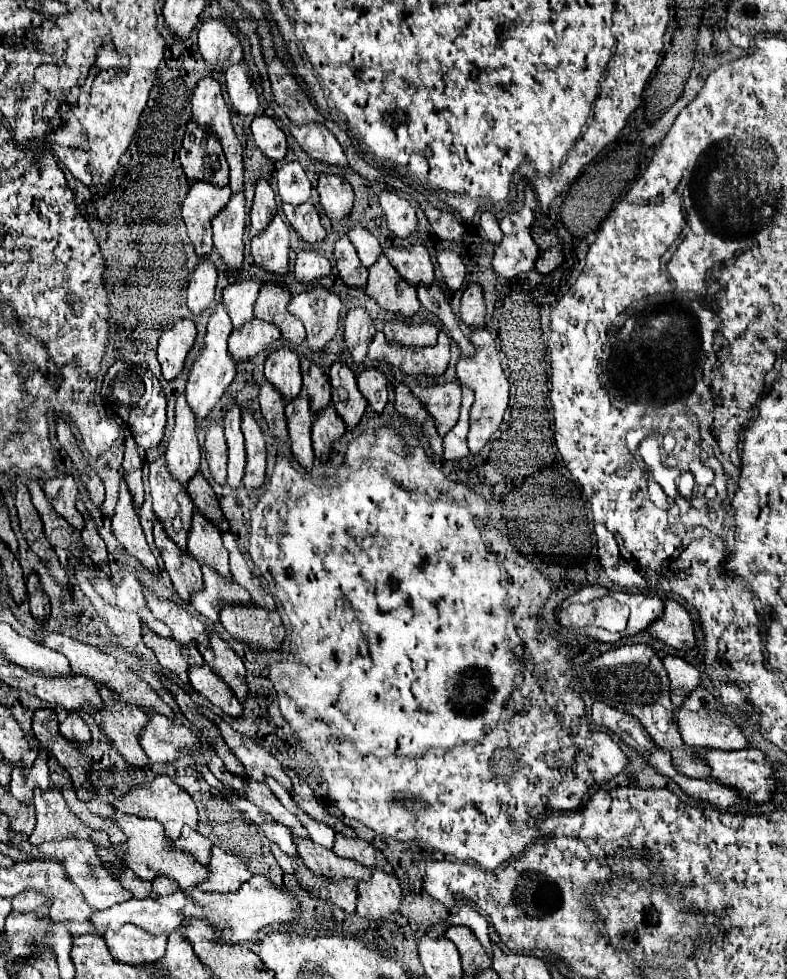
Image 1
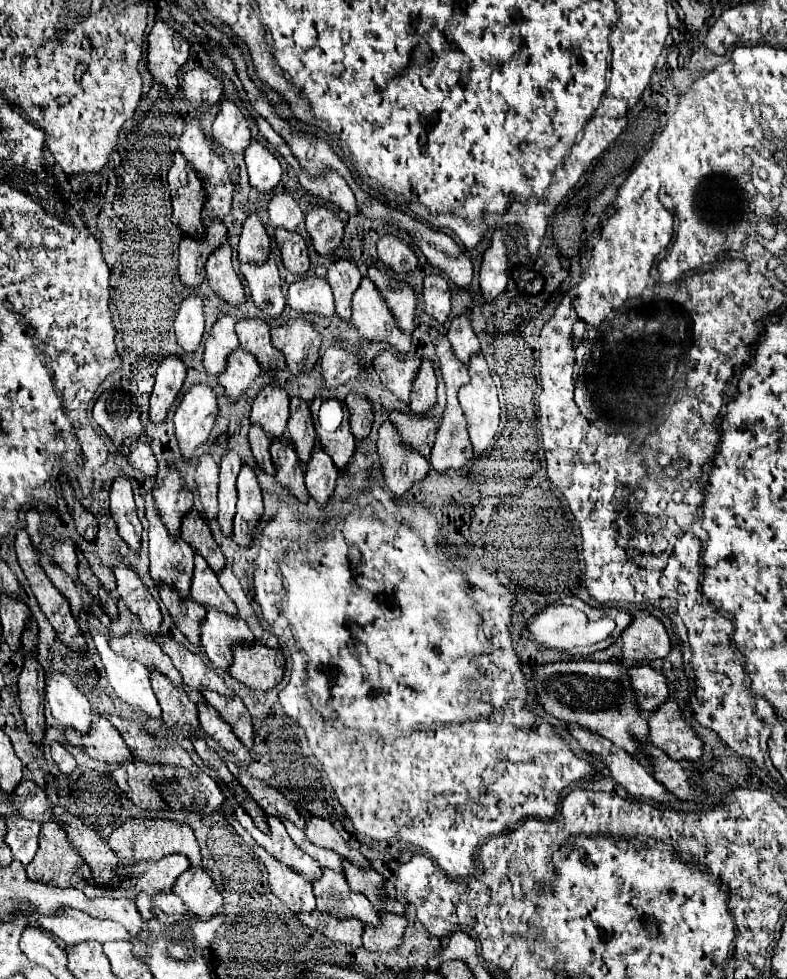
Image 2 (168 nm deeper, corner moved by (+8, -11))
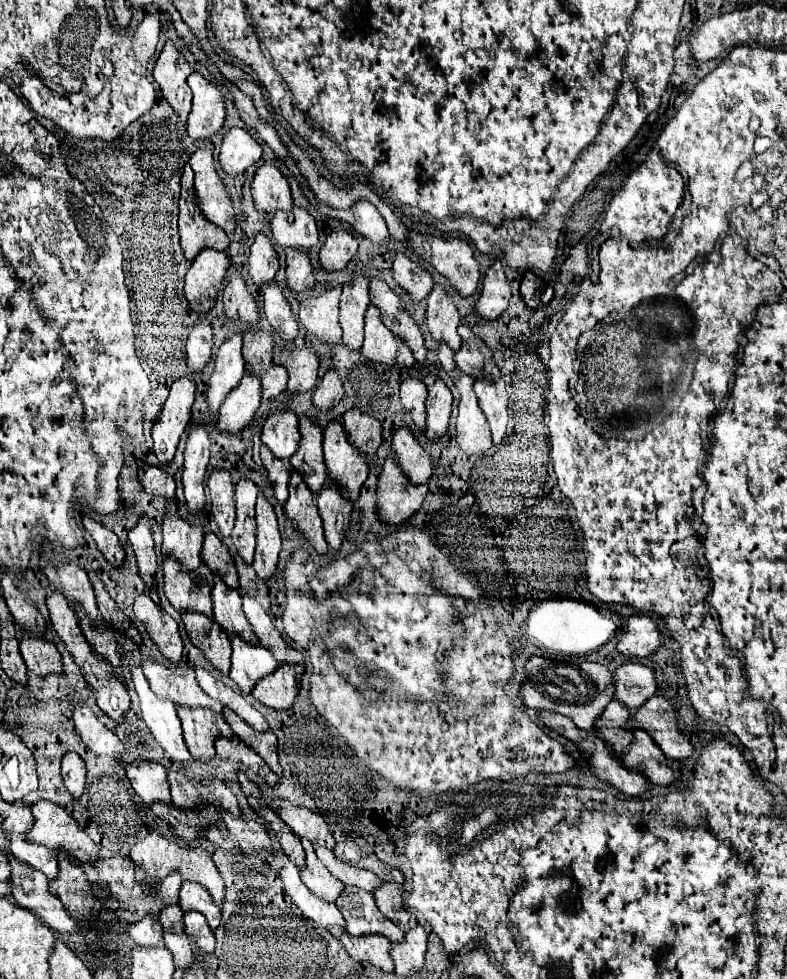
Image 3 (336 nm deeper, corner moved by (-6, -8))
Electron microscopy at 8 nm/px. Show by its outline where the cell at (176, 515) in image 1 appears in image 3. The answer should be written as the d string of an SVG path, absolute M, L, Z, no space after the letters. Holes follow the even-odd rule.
M165 559L163 563L165 575L165 597L179 611L195 611L205 617L213 617L211 611L211 589L213 589L213 573L207 571L205 565L199 569L185 573L175 559Z

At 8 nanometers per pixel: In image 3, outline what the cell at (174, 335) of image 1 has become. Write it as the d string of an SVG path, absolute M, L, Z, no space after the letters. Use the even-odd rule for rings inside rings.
M181 377L171 385L171 393L159 419L155 421L151 435L155 443L155 455L161 463L169 463L177 451L179 437L191 419L191 405L195 401L195 383L191 377Z

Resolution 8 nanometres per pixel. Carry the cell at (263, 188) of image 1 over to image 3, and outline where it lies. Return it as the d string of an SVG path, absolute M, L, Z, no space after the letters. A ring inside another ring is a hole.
M257 235L251 249L249 249L249 275L255 285L265 285L273 281L275 273L279 271L277 253L273 241L265 235Z

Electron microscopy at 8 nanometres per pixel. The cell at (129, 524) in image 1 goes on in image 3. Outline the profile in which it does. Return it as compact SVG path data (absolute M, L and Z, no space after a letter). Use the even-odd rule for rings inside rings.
M141 593L135 603L133 611L137 619L145 625L151 641L157 645L157 649L165 655L169 663L181 663L183 661L183 643L179 637L177 623L171 615L167 615L163 609L159 609L149 593Z

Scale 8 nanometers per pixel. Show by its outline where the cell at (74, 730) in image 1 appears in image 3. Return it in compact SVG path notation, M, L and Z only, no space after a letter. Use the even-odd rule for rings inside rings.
M65 753L61 759L61 777L73 799L79 799L85 789L85 763L77 753Z

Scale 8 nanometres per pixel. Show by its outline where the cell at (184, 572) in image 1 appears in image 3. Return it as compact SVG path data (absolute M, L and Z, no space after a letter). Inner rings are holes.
M183 613L181 619L189 641L201 649L201 653L217 671L227 675L231 669L231 645L221 627L213 619L207 619L199 613Z

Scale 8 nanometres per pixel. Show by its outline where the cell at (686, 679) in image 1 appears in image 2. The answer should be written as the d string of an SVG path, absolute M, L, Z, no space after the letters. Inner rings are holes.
M651 666L629 668L629 676L631 676L631 684L637 692L637 700L639 700L641 710L653 712L663 702L667 702L667 698L669 698L667 678L661 676L659 672L655 672Z

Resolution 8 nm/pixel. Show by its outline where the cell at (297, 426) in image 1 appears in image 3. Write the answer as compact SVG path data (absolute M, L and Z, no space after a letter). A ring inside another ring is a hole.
M291 473L289 499L285 503L285 517L301 531L301 535L315 547L319 555L327 553L327 541L323 537L323 525L315 499L299 473Z

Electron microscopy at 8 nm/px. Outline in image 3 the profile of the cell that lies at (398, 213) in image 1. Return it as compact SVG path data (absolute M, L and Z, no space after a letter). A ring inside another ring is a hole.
M403 251L395 255L393 263L393 279L399 287L403 287L411 299L411 303L423 301L431 289L433 289L433 279L431 275L415 261L411 261Z

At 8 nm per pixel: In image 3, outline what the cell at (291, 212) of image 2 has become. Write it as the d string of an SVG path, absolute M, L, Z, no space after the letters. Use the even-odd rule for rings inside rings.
M295 207L293 209L295 221L289 223L283 211L277 211L271 219L271 235L273 241L279 243L281 247L291 247L291 249L303 249L309 251L319 243L319 229L315 219L305 211Z

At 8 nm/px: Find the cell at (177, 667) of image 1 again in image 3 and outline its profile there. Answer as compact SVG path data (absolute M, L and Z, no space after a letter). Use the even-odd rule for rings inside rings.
M177 707L177 713L183 723L187 749L195 761L211 761L215 757L215 739L233 737L233 731L225 719L209 709Z

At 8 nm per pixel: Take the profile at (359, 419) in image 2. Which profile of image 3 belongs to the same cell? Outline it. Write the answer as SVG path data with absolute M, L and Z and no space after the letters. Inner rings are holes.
M351 409L343 415L343 429L359 453L365 457L375 455L381 445L381 423L377 419L363 415L359 409Z

